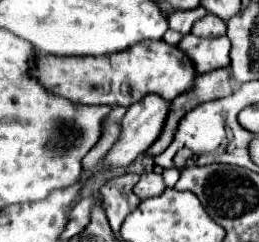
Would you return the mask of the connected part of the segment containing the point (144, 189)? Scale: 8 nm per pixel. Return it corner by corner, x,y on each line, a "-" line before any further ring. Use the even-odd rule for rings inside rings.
143,173
133,191
135,191
137,197
149,199
149,197
161,195
165,189
167,189
167,187
165,187
165,181
163,181
161,175
157,175
157,173

